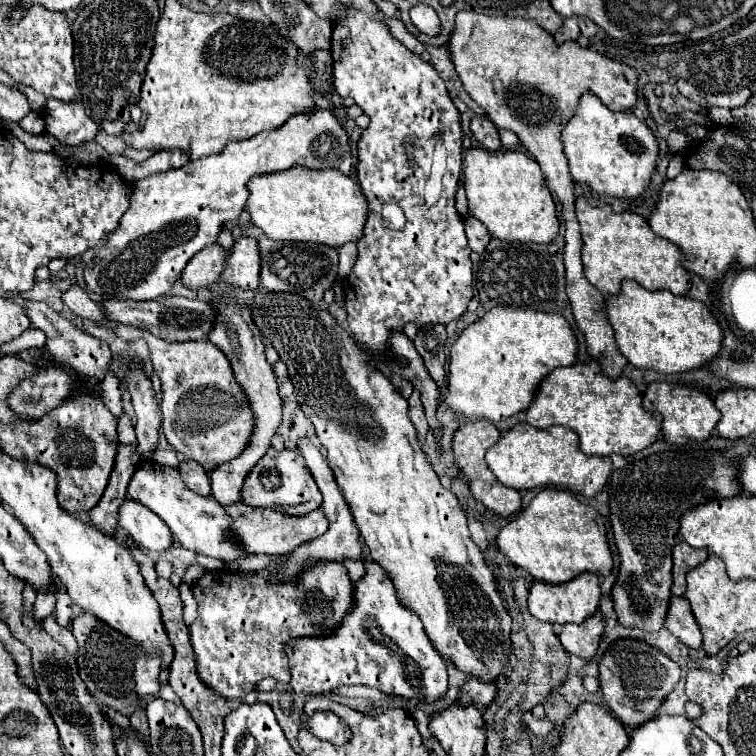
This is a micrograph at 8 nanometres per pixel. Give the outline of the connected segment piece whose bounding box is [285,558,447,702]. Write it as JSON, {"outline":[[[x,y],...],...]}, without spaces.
{"outline":[[[361,558],[365,566],[365,576],[353,584],[353,604],[341,624],[333,630],[333,634],[327,636],[311,636],[311,638],[293,638],[285,644],[285,654],[289,658],[291,666],[291,690],[295,688],[295,694],[307,692],[303,696],[311,694],[329,694],[339,686],[371,686],[381,690],[383,694],[393,694],[401,698],[421,698],[423,702],[433,702],[441,698],[447,690],[447,668],[439,656],[439,652],[433,648],[431,640],[425,634],[423,622],[419,616],[405,608],[401,600],[397,598],[395,584],[391,576],[385,574],[385,568],[377,564],[371,558]]]}

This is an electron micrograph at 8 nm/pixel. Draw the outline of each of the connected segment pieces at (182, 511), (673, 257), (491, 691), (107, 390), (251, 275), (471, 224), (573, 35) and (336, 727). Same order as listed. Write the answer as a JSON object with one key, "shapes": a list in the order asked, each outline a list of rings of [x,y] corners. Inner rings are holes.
{"shapes":[[[[143,462],[135,470],[127,486],[127,496],[135,502],[141,502],[151,512],[155,512],[171,528],[173,538],[179,540],[183,548],[189,548],[197,554],[207,554],[219,560],[233,560],[243,552],[243,548],[235,540],[231,540],[231,536],[227,534],[229,516],[225,508],[213,496],[203,498],[191,492],[181,480],[181,474],[177,472],[177,468],[161,466],[157,462]]],[[[585,196],[575,200],[575,214],[583,240],[583,274],[599,292],[603,292],[603,296],[617,294],[623,278],[633,278],[647,290],[687,294],[691,280],[689,272],[681,266],[681,250],[673,242],[657,236],[645,218],[633,212],[613,212],[609,204]]],[[[471,680],[467,684],[461,686],[461,696],[459,700],[471,700],[473,704],[483,704],[483,706],[489,706],[491,700],[495,698],[495,692],[497,692],[497,684],[493,682],[481,682],[481,680]],[[463,696],[469,696],[469,698],[463,698]]],[[[107,370],[105,380],[101,380],[101,400],[107,404],[107,408],[119,418],[121,414],[121,390],[119,390],[119,378],[113,370]]],[[[239,238],[227,258],[221,274],[223,282],[243,290],[255,290],[259,286],[259,252],[253,238]]],[[[467,218],[467,220],[465,220],[465,234],[467,234],[467,238],[469,238],[469,246],[471,246],[471,250],[477,252],[477,254],[483,254],[485,246],[487,246],[489,240],[491,240],[489,230],[485,230],[483,224],[481,224],[479,220],[475,220],[475,218]]],[[[577,16],[573,18],[565,18],[563,28],[555,34],[555,42],[563,44],[567,40],[577,40],[579,38],[579,26],[577,26]]],[[[317,710],[311,716],[305,712],[301,716],[301,724],[317,738],[317,740],[325,740],[331,742],[335,746],[343,746],[349,742],[349,738],[353,736],[353,732],[349,730],[349,726],[335,716],[333,712],[325,712],[325,710]]]]}

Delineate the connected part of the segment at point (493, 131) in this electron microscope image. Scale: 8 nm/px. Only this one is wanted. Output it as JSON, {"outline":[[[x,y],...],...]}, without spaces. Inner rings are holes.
{"outline":[[[473,116],[471,132],[473,132],[473,138],[479,142],[479,146],[483,146],[485,150],[497,152],[501,148],[499,132],[487,116]]]}

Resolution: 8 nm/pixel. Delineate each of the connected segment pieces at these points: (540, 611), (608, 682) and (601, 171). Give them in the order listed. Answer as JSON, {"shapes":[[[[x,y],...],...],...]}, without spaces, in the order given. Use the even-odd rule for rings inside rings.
{"shapes":[[[[583,572],[563,584],[535,582],[529,590],[529,612],[535,618],[551,624],[581,624],[585,618],[597,612],[599,598],[601,598],[601,588],[597,576],[591,572]]],[[[619,638],[605,650],[599,662],[599,686],[603,700],[607,708],[611,708],[615,716],[631,728],[637,728],[637,724],[643,724],[643,720],[655,716],[655,710],[667,698],[667,694],[675,690],[679,678],[679,664],[643,640]]],[[[585,92],[575,116],[561,132],[563,152],[569,160],[573,182],[589,186],[601,196],[637,198],[649,186],[657,166],[657,138],[633,112],[611,112],[593,92]]]]}

